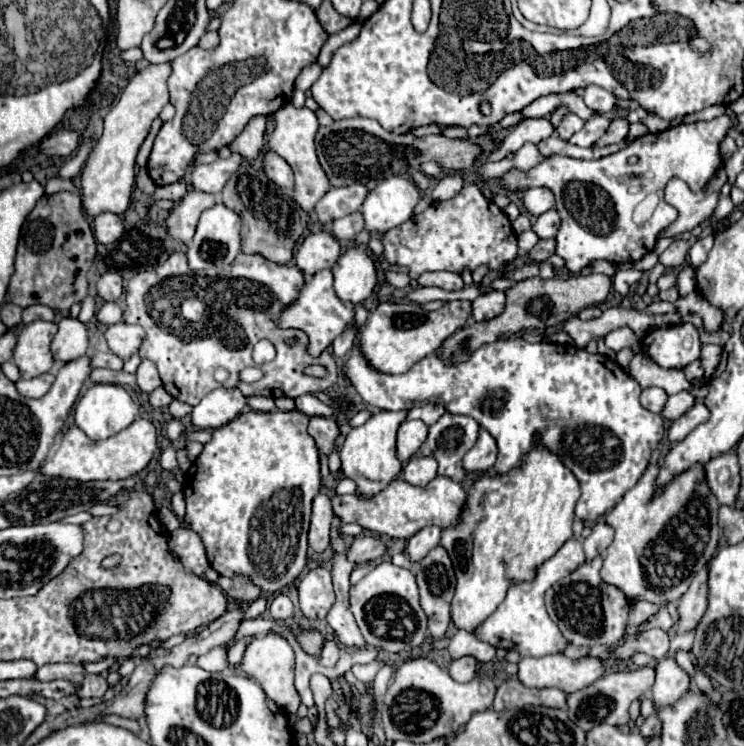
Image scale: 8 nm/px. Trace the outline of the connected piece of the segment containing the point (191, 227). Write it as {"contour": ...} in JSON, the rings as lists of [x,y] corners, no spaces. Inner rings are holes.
{"contour":[[[188,189],[184,199],[180,199],[176,203],[176,207],[170,211],[170,217],[166,219],[168,233],[182,243],[190,243],[202,211],[206,211],[214,205],[216,205],[214,195],[208,195],[208,193],[196,191],[196,189]]]}

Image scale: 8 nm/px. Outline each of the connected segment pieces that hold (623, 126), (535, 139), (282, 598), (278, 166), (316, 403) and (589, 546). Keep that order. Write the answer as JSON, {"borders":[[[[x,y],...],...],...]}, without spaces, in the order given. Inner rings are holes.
{"borders":[[[[612,119],[608,131],[604,133],[604,137],[596,143],[596,147],[604,147],[604,145],[610,145],[610,143],[620,143],[626,139],[626,133],[628,133],[628,121],[626,119]]],[[[544,117],[542,119],[522,119],[514,129],[510,129],[510,133],[506,135],[506,139],[488,157],[488,161],[500,161],[500,159],[504,159],[506,153],[518,151],[524,143],[540,143],[542,139],[548,139],[554,133],[556,133],[556,129]]],[[[276,593],[274,601],[270,603],[270,615],[274,619],[288,619],[294,611],[294,605],[286,593]]],[[[266,151],[264,153],[264,171],[266,175],[278,183],[278,187],[292,191],[294,189],[294,175],[292,175],[292,167],[274,151]]],[[[309,394],[300,396],[294,399],[294,401],[295,401],[296,409],[304,413],[308,417],[313,417],[313,416],[327,417],[337,412],[333,408],[325,405],[316,397],[313,397]]],[[[596,523],[594,531],[590,537],[584,539],[584,553],[586,553],[586,561],[592,561],[598,555],[604,555],[604,551],[610,547],[614,539],[614,531],[606,525],[606,523]]]]}

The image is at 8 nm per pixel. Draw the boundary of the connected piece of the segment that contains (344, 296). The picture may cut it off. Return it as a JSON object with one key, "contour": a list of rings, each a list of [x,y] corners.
{"contour":[[[360,245],[348,247],[340,255],[338,263],[332,267],[332,273],[334,273],[336,295],[344,303],[354,303],[354,305],[362,303],[374,293],[378,285],[374,261]]]}

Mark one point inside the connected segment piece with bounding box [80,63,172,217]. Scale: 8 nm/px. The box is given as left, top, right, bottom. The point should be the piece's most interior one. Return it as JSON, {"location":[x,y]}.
{"location":[108,178]}

